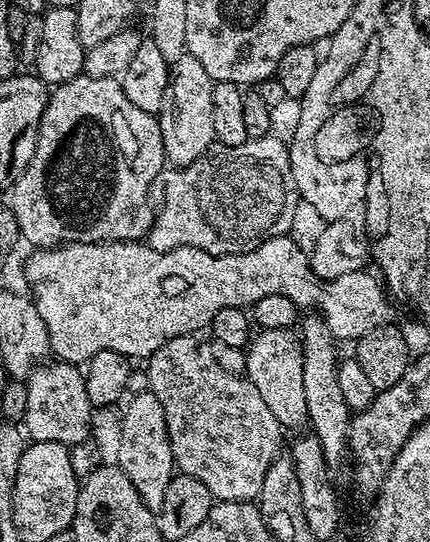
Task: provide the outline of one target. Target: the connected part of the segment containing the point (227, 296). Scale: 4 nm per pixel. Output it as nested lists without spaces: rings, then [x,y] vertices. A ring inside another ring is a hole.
[[[290,234],[273,236],[252,250],[227,256],[217,256],[205,252],[203,248],[177,248],[161,252],[150,247],[149,243],[132,240],[60,244],[57,248],[31,251],[31,256],[26,260],[26,280],[34,284],[33,295],[40,318],[44,318],[44,326],[48,326],[53,355],[59,361],[79,366],[100,354],[100,350],[116,350],[116,354],[124,354],[127,358],[148,358],[172,338],[201,333],[201,328],[202,331],[209,329],[212,318],[216,318],[220,310],[249,309],[260,302],[260,298],[268,298],[268,294],[284,294],[284,298],[292,298],[299,309],[317,310],[338,342],[356,342],[368,334],[368,330],[376,330],[376,326],[384,326],[395,319],[389,298],[382,296],[383,281],[373,271],[340,274],[340,278],[323,283],[312,270],[309,255],[294,248],[292,237]]]

